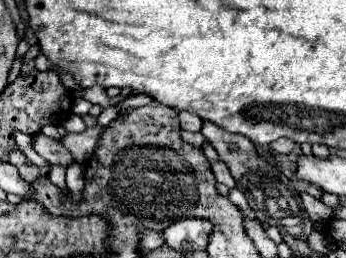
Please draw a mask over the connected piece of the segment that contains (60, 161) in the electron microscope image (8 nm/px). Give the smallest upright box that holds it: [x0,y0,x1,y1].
[31,133,73,165]

